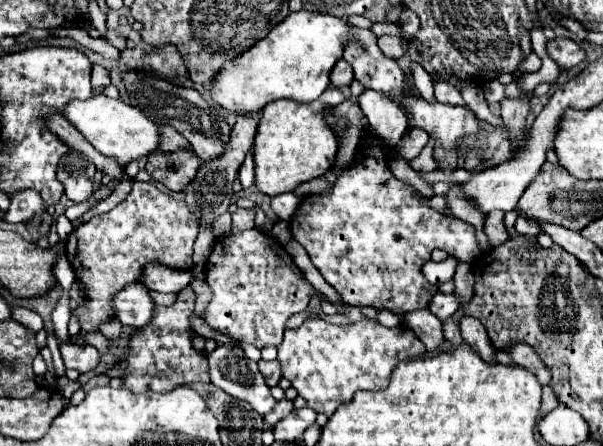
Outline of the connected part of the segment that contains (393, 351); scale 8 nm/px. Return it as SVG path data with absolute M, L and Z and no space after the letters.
M321 315L307 319L297 329L285 331L277 361L281 363L283 377L291 381L307 405L317 413L331 417L339 405L351 401L355 391L385 389L389 385L389 375L399 361L421 357L425 351L425 345L405 325L389 329L367 317L347 325L333 325Z

